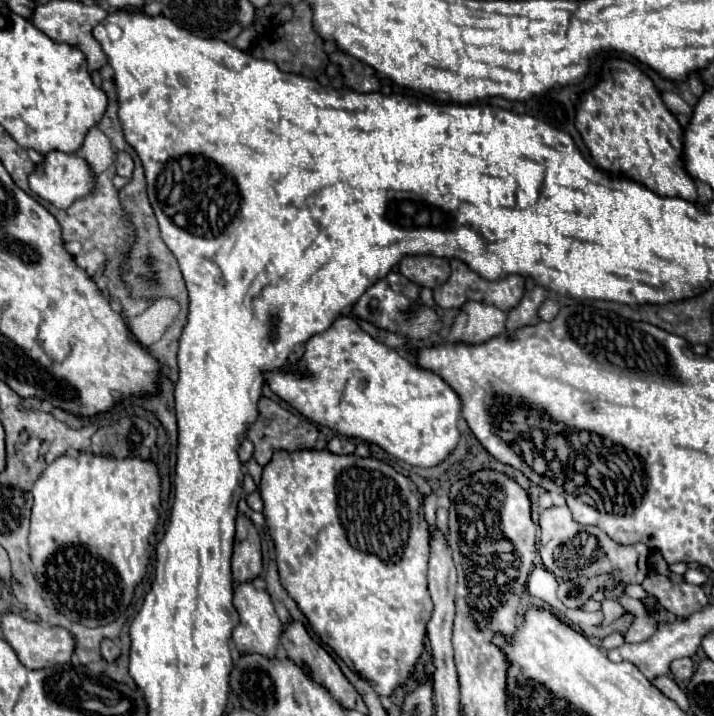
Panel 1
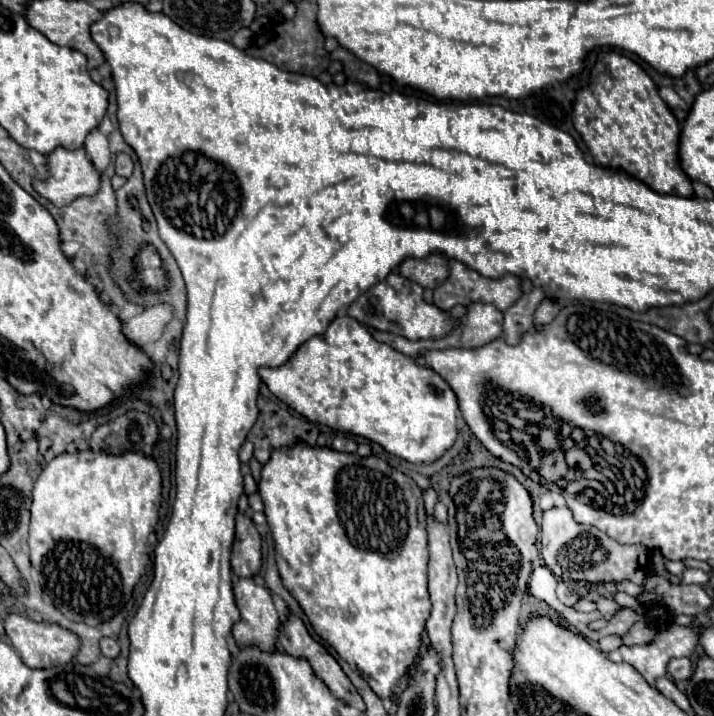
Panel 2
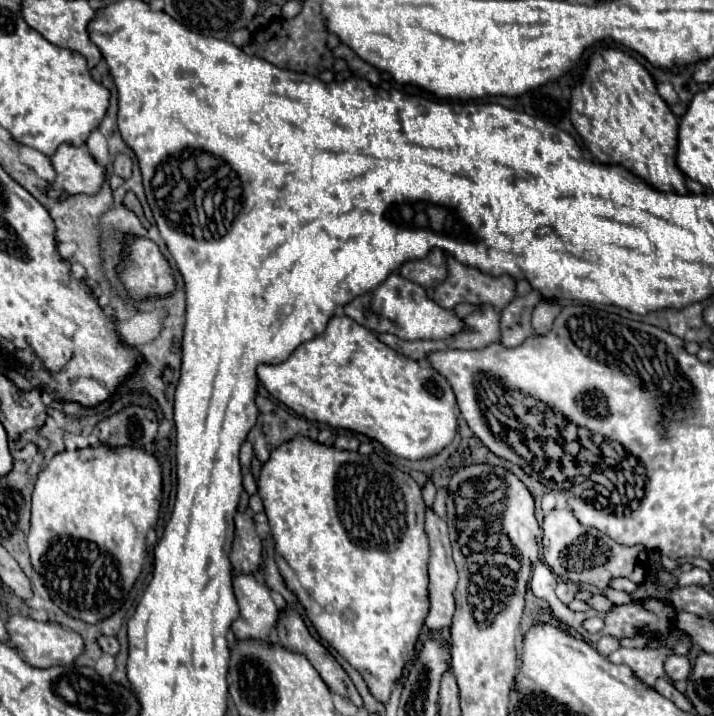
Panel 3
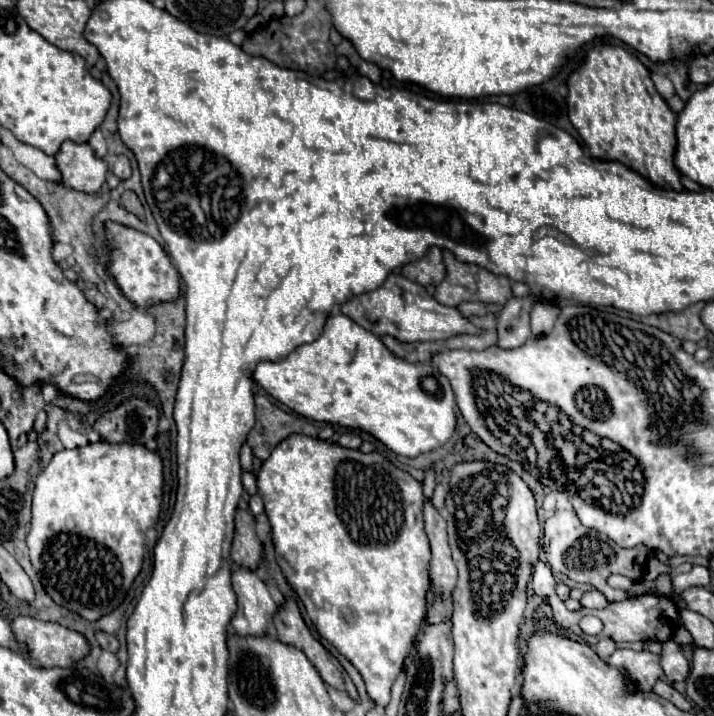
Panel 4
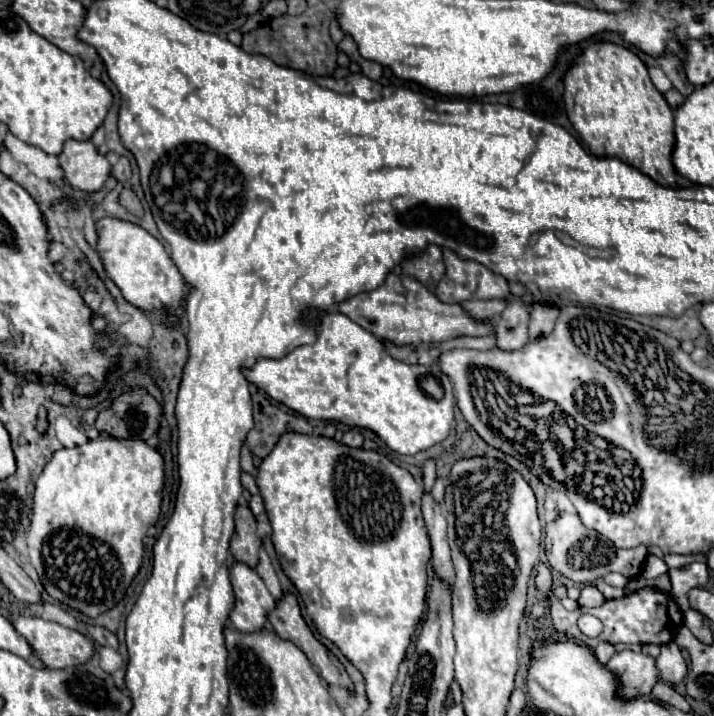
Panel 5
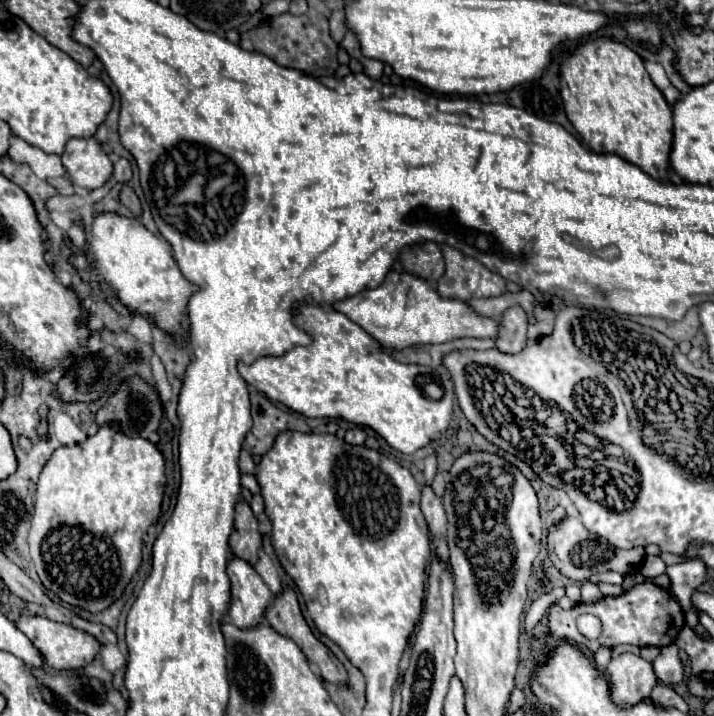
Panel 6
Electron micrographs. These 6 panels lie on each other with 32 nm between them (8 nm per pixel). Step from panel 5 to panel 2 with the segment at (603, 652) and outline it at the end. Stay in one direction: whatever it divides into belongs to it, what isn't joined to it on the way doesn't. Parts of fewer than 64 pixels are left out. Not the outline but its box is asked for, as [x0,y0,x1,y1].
[598,636,622,654]

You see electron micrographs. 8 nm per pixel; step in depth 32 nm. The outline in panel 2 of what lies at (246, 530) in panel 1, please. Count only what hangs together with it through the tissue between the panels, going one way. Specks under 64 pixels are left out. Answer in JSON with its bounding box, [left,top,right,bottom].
[232,516,262,576]

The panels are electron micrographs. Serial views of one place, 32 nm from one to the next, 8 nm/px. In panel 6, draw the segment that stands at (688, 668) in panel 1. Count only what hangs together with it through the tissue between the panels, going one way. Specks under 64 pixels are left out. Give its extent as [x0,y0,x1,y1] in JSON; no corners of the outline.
[654,644,684,686]

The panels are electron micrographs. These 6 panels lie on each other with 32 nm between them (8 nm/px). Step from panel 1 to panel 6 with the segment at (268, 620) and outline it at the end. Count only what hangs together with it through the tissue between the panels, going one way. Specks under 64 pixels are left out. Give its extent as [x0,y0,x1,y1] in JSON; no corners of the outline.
[226,556,272,628]

